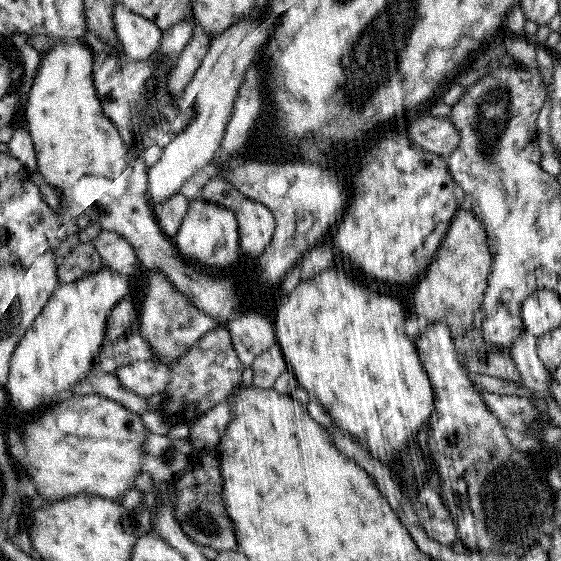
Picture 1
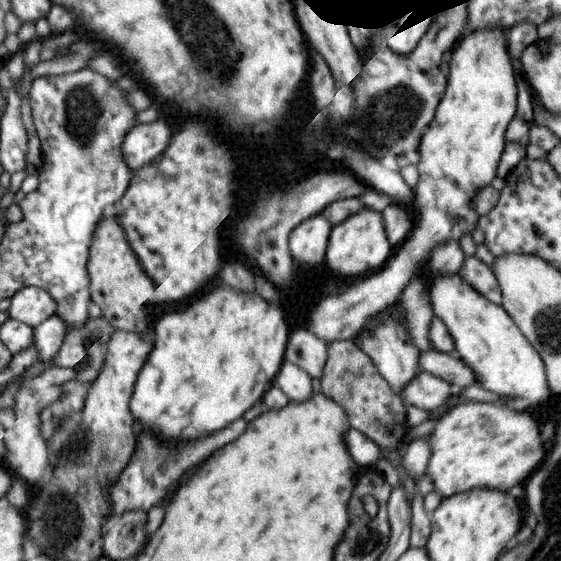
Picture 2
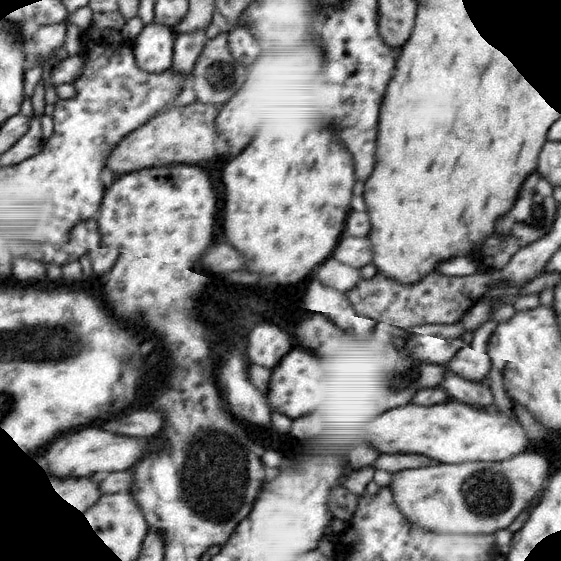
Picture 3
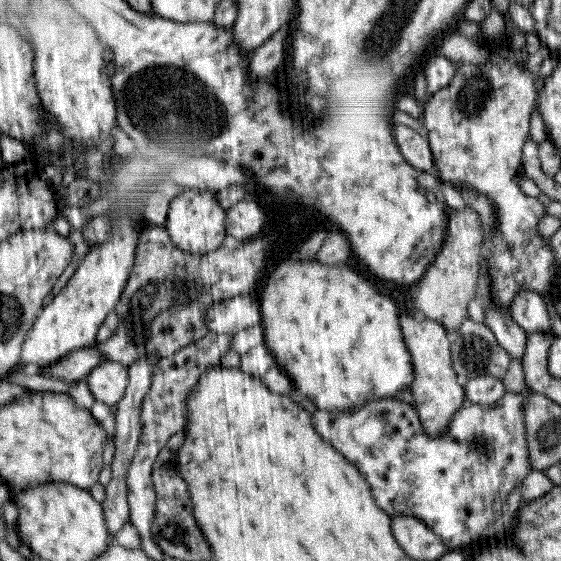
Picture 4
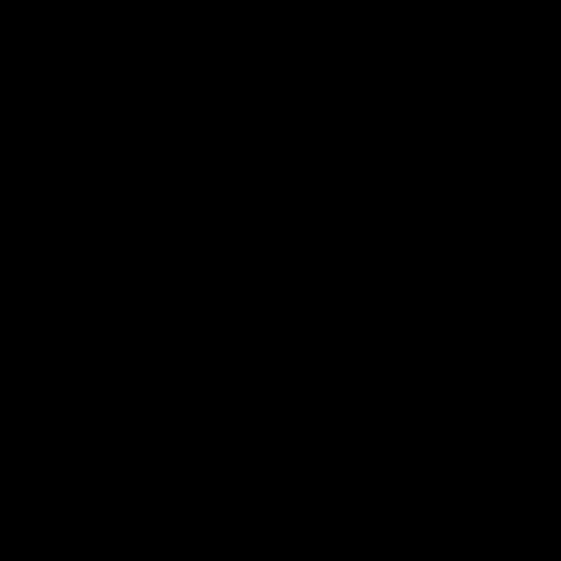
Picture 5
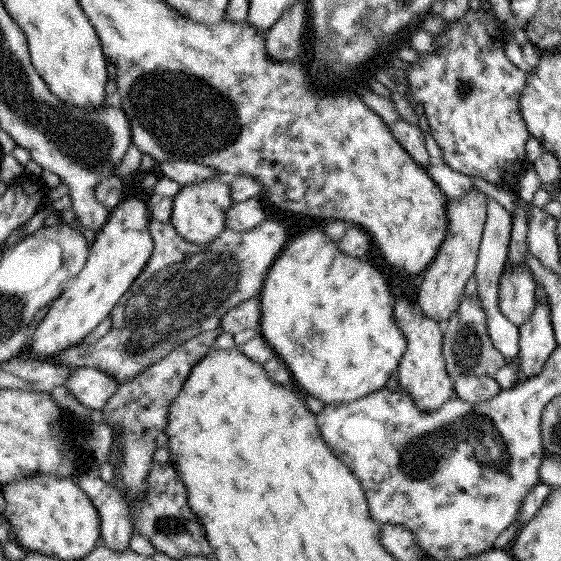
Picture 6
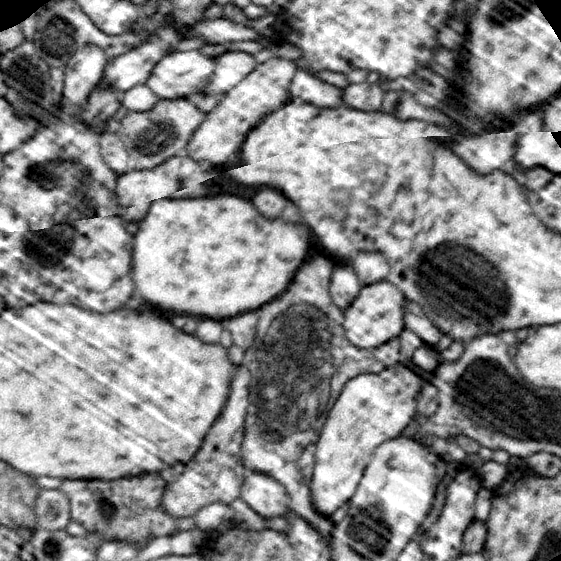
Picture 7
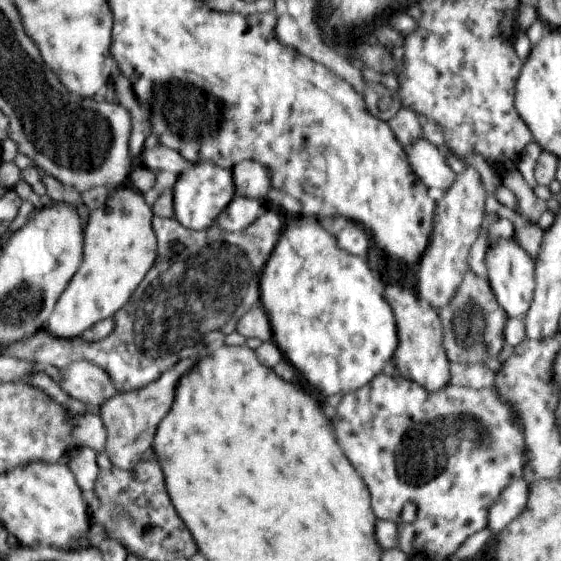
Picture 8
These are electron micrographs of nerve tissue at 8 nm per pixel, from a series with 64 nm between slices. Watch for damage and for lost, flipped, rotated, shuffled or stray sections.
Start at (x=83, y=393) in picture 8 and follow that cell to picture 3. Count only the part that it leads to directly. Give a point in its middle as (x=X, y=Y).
(x=472, y=359)

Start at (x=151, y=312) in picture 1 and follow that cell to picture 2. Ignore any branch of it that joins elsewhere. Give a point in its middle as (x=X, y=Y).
(x=394, y=362)

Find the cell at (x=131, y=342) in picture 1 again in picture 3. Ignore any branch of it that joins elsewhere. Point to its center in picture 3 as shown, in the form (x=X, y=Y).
(x=475, y=391)

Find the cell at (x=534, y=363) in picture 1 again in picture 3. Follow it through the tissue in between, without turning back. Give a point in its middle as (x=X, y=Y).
(x=188, y=46)

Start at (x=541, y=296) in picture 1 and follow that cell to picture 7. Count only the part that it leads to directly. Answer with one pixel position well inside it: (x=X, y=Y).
(x=186, y=73)

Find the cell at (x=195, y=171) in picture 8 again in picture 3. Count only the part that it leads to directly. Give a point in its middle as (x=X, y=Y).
(x=298, y=383)

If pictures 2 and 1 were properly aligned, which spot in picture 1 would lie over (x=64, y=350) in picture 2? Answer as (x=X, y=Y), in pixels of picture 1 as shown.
(x=508, y=360)

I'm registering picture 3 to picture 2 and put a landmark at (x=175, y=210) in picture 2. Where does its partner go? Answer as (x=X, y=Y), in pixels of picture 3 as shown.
(x=150, y=227)

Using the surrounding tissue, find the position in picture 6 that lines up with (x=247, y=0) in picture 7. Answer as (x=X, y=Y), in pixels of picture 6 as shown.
(x=549, y=190)

